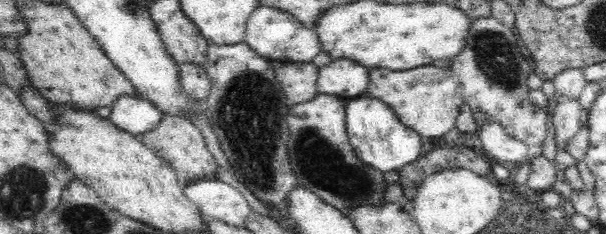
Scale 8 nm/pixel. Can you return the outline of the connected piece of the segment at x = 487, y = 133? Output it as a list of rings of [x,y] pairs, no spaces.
[[[485,122],[476,132],[484,151],[498,163],[511,162],[521,165],[530,160],[528,146],[511,138],[504,126],[496,122]]]

